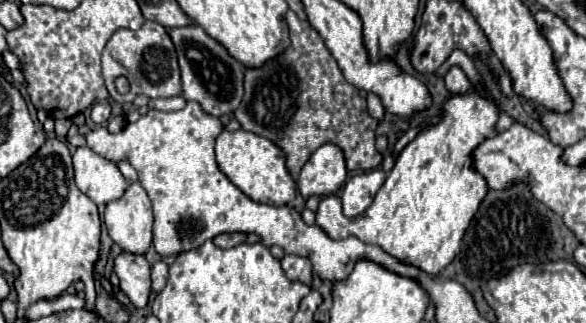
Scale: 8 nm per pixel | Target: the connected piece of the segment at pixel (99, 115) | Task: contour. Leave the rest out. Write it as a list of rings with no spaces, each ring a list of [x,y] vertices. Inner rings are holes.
[[[95,103],[93,107],[91,107],[91,119],[93,119],[93,123],[105,123],[107,119],[111,117],[111,107],[109,107],[109,103]]]

